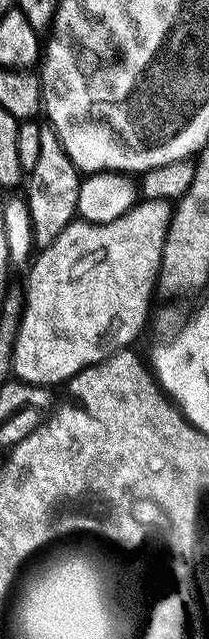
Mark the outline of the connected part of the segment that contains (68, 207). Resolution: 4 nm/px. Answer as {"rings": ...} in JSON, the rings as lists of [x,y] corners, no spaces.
{"rings":[[[46,124],[41,129],[40,160],[37,161],[35,170],[28,174],[24,197],[32,212],[34,245],[39,251],[44,251],[52,244],[56,244],[56,240],[60,240],[60,232],[67,230],[78,218],[80,188],[84,178],[76,164],[72,164],[68,152],[64,152],[64,144],[60,144],[58,133],[53,126]]]}

